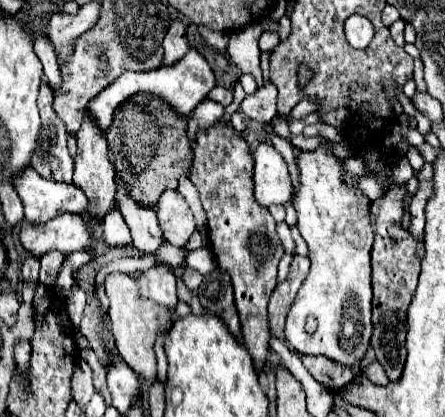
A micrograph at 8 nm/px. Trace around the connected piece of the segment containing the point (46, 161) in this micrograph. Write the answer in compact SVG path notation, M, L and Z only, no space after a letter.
M42 84L40 88L40 118L42 118L40 148L36 156L32 156L30 166L46 180L72 184L74 158L68 154L66 126L52 110L52 98L54 96L48 84Z

